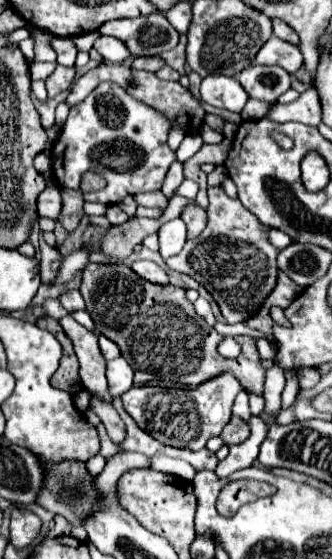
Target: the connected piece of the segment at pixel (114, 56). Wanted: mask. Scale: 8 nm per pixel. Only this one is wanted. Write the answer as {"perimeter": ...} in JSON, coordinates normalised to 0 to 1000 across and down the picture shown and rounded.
{"perimeter":[[[304,63],[298,70],[286,70],[280,84],[298,91],[298,98],[316,109],[334,109],[334,113],[364,113],[364,109],[377,109],[389,102],[389,88],[346,66]]]}

